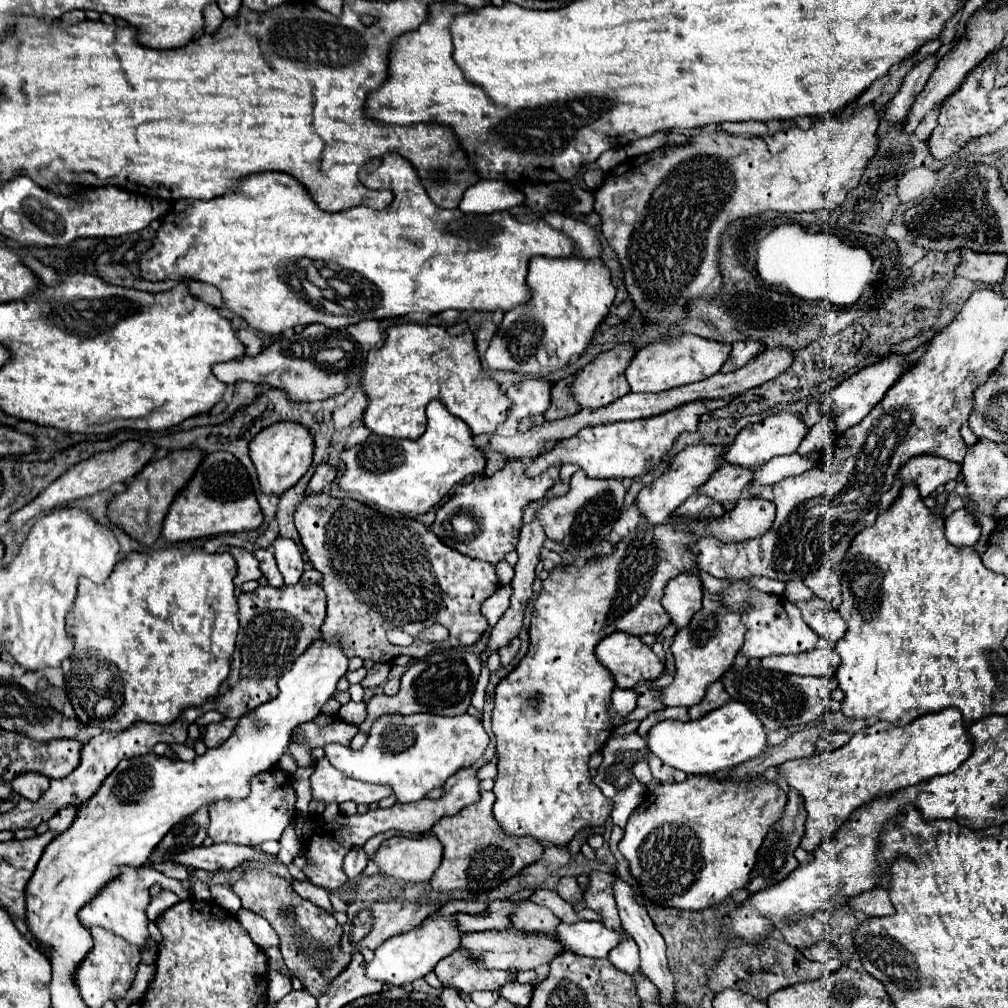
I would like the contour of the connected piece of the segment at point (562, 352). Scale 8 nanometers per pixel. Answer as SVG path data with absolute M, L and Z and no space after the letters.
M536 256L530 262L526 280L532 288L532 300L504 314L486 350L486 364L490 370L518 372L526 378L546 378L568 366L574 356L586 352L594 332L610 312L616 290L602 260L582 260L578 256Z

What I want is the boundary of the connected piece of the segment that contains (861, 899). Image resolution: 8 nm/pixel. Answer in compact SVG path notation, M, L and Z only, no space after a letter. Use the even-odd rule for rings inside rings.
M876 888L868 894L860 894L856 896L856 900L850 900L852 908L866 912L868 916L892 916L892 902L890 902L890 894L886 888Z

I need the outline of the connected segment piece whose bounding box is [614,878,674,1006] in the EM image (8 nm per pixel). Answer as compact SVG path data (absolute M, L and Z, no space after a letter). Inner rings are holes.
M616 878L616 884L614 884L614 896L616 896L616 904L618 904L618 910L620 910L620 918L622 918L622 928L636 940L638 948L640 948L640 958L642 958L642 972L658 986L660 990L660 996L662 996L662 1004L668 1006L674 1002L672 994L674 994L674 978L668 970L668 962L666 962L666 944L664 944L664 938L660 936L660 932L654 928L648 912L644 906L640 906L634 896L632 896L632 890L626 882L618 880Z

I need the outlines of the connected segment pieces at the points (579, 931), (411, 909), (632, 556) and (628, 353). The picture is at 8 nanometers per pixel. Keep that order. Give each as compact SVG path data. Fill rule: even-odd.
M576 922L560 924L554 934L550 934L564 950L570 950L580 956L606 958L608 952L618 944L620 934L608 930L600 922Z
M404 900L354 902L348 906L348 922L344 924L340 948L344 954L362 954L362 948L376 950L386 938L392 938L396 934L404 934L404 932L416 928L434 910L438 910L438 904L412 904L412 902L404 902ZM352 934L360 934L360 942L354 942Z
M746 498L746 500L738 500L738 504L734 506L734 510L726 512L724 518L720 520L702 520L702 522L694 522L694 520L680 520L680 518L670 518L664 524L656 524L656 526L648 526L644 522L640 522L640 526L624 536L620 540L620 544L614 548L614 552L610 556L600 556L598 560L582 566L582 568L562 568L556 566L550 570L550 576L542 582L544 590L538 594L538 598L534 600L534 614L532 614L532 624L530 624L530 650L528 654L522 658L522 662L516 666L516 670L512 670L498 686L496 686L496 698L494 698L494 712L492 712L492 730L496 736L496 756L498 756L498 776L495 778L495 784L492 791L495 794L496 800L493 805L493 815L498 822L498 826L504 830L504 834L510 836L532 836L534 840L538 840L542 846L566 846L578 832L586 830L586 828L600 828L606 824L606 820L612 814L614 802L610 798L606 798L600 788L596 784L592 784L590 774L588 774L588 762L590 758L600 752L604 748L604 744L608 742L614 726L612 726L612 716L608 714L608 706L610 706L610 694L614 690L614 678L612 674L596 660L594 648L596 644L606 638L612 632L626 632L634 636L644 636L644 634L660 634L668 624L670 624L670 616L668 612L662 608L662 596L664 596L664 586L668 584L668 580L676 578L678 574L682 574L684 570L692 568L696 564L694 556L690 554L690 548L696 540L700 540L702 536L714 536L720 538L722 542L742 542L748 538L758 538L762 536L770 526L772 526L772 518L776 512L776 504L768 502L764 498Z
M616 346L590 362L570 386L570 392L574 400L578 400L580 408L602 408L628 394L630 386L624 378L624 370L628 368L632 356L632 346Z

